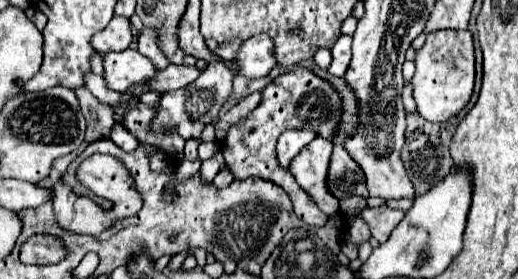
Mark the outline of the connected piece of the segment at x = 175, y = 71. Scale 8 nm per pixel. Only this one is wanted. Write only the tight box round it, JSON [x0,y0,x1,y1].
[114,65,202,123]

